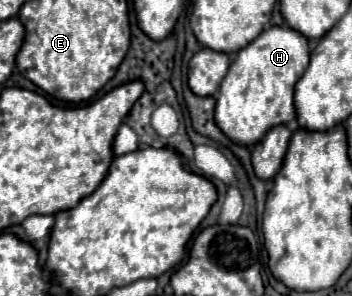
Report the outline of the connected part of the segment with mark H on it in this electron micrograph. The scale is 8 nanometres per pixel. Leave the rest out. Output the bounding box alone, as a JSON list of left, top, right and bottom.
[214,27,310,145]

